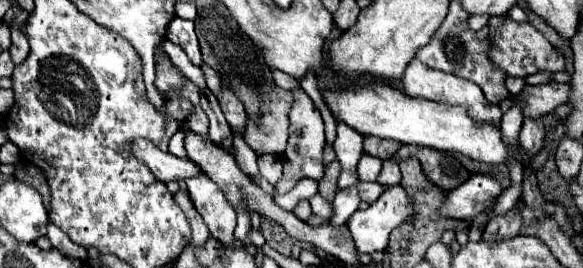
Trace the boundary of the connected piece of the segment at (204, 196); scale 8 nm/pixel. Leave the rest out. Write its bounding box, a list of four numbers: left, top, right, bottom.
[185,173,235,243]

